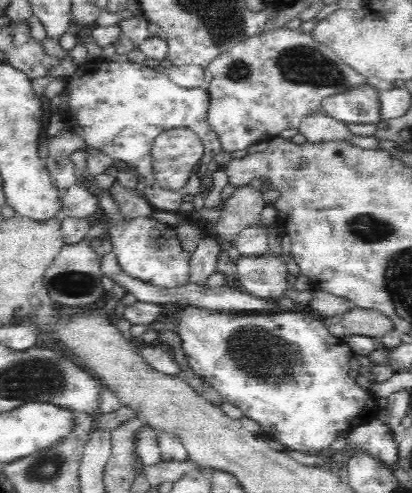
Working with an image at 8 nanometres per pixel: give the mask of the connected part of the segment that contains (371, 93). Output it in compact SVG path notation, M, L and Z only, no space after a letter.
M362 80L358 86L324 98L320 110L347 124L377 124L382 119L377 81Z

